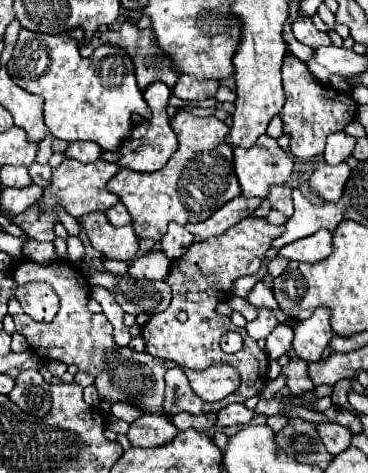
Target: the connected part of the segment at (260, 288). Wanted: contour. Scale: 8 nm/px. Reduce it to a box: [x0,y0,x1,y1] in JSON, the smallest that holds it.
[247,280,289,322]

